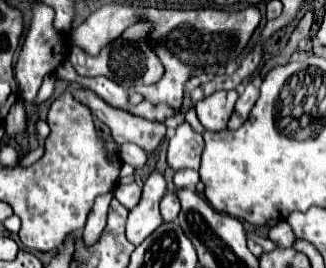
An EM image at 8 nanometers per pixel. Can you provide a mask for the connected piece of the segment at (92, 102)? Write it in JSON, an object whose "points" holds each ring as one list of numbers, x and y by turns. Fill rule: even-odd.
{"points":[[79,90,79,94,75,94,75,98,79,98,81,102,87,102,91,112,111,128,111,136,117,144,135,142,145,152,151,152,159,146,159,142,163,140,163,136,167,132,163,122,151,122,151,120,133,116,133,114,127,114,125,110,107,106,107,102,103,102,91,90]]}

